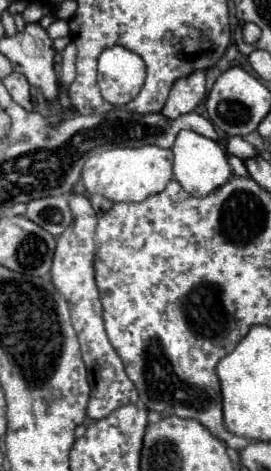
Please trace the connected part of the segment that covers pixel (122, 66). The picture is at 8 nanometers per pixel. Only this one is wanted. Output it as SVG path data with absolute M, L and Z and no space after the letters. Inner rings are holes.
M120 45L104 49L98 59L98 87L102 97L112 105L130 103L146 79L144 61Z

